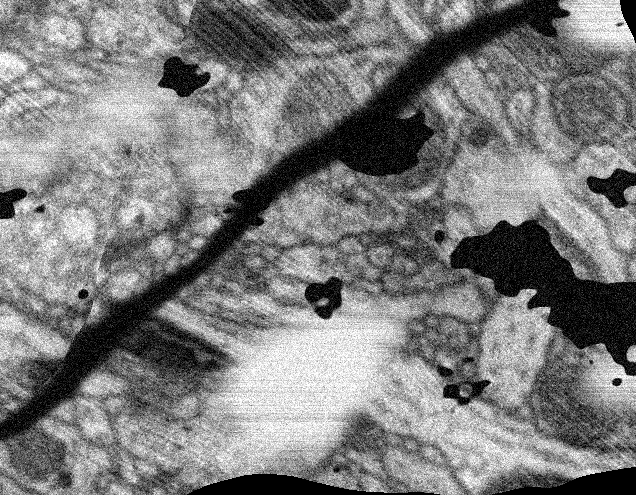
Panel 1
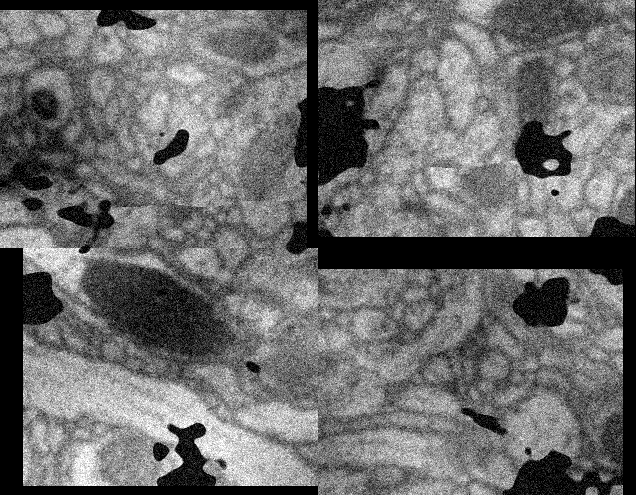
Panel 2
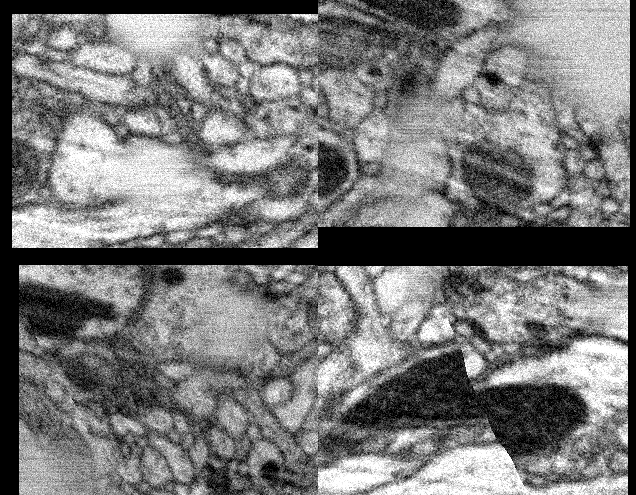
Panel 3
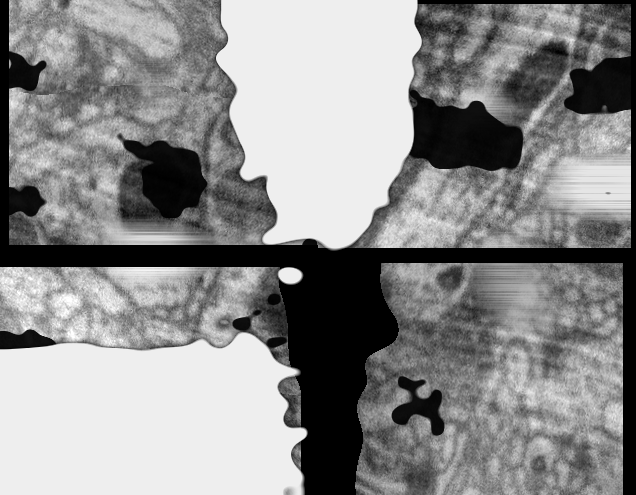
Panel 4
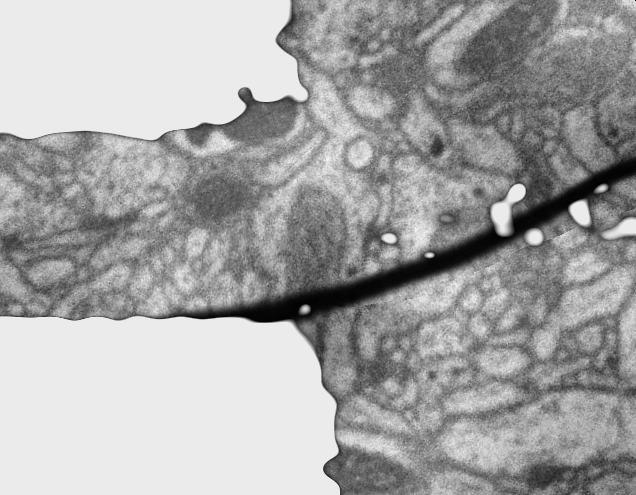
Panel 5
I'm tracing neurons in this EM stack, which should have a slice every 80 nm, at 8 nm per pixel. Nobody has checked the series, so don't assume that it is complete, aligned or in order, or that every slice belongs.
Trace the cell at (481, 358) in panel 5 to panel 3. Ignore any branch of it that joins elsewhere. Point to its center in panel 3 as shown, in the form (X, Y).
(220, 130)

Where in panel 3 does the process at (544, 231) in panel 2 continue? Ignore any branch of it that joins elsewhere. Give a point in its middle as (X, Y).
(433, 214)

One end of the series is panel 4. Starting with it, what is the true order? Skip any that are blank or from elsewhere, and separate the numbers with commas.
4, 1, 5, 3, 2

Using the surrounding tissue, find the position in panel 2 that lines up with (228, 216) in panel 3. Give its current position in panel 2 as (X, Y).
(417, 454)

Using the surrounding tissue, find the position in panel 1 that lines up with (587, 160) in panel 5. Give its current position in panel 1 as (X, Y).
(543, 129)

